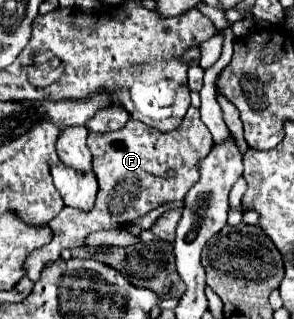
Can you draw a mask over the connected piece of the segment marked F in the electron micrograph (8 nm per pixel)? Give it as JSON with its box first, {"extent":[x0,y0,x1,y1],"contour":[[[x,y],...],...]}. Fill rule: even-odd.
{"extent":[25,106,213,282],"contour":[[[191,106],[187,116],[183,118],[183,124],[173,132],[165,134],[151,126],[145,126],[143,122],[129,120],[121,130],[109,134],[89,132],[87,146],[93,154],[93,172],[99,180],[97,202],[89,212],[63,208],[53,218],[53,222],[49,222],[53,230],[53,240],[41,250],[29,254],[29,258],[25,260],[25,274],[33,282],[39,280],[39,274],[45,264],[59,258],[63,248],[83,246],[83,240],[89,232],[127,226],[127,222],[145,216],[161,204],[181,200],[187,190],[197,182],[197,164],[209,154],[213,138],[207,126],[201,122],[199,110]]]}

